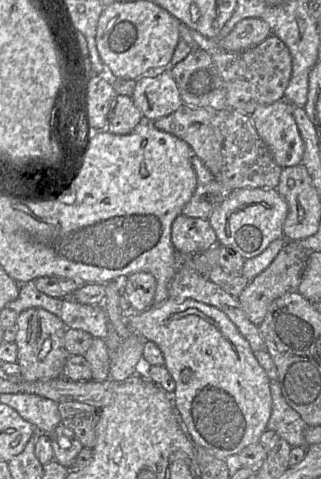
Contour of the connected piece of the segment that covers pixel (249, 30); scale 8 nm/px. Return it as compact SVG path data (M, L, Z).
M245 18L227 36L218 40L218 48L227 52L247 50L260 44L271 34L271 28L264 20Z

